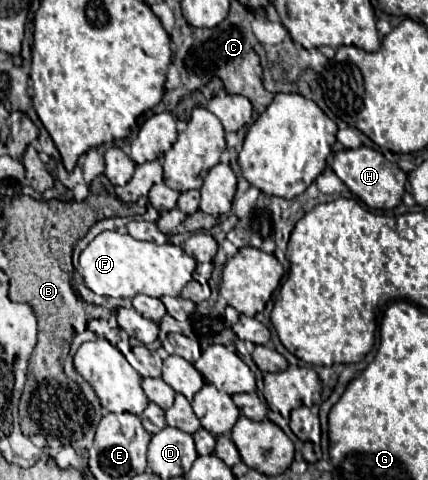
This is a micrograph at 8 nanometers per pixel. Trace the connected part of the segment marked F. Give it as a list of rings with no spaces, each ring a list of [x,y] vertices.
[[[102,232],[98,234],[86,250],[80,254],[78,274],[84,284],[102,296],[114,298],[134,298],[136,294],[146,294],[152,298],[178,296],[180,290],[192,280],[196,260],[188,256],[180,246],[174,244],[154,244],[134,240],[130,234]]]

